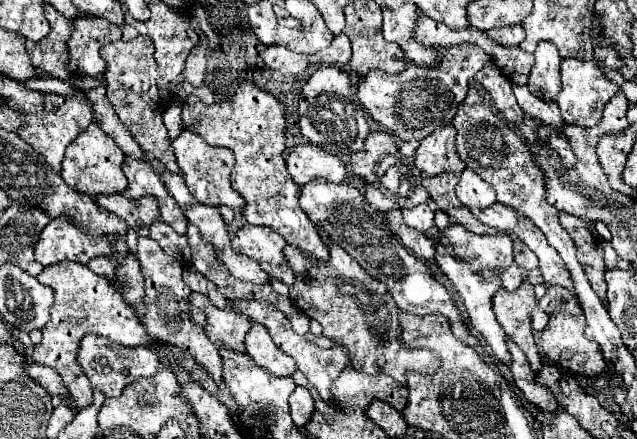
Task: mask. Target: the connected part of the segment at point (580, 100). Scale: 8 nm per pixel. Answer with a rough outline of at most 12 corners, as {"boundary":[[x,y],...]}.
{"boundary":[[561,61],[561,119],[601,121],[617,85],[595,61]]}

